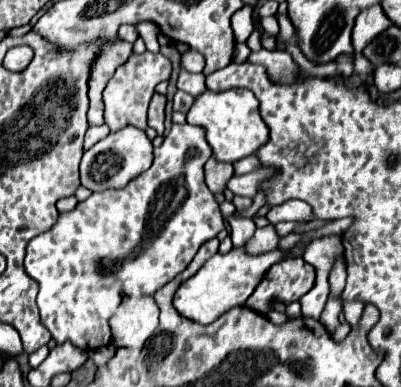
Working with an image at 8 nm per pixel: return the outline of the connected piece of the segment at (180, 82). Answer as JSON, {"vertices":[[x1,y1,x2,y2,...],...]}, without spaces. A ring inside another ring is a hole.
{"vertices":[[181,70,179,78,177,78,177,88,187,92,187,94,191,94,193,98,197,98,205,90,205,76,201,72,199,74,191,74,191,72]]}

